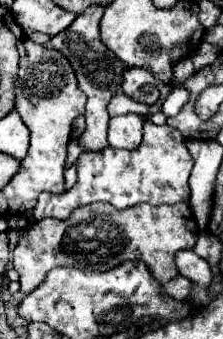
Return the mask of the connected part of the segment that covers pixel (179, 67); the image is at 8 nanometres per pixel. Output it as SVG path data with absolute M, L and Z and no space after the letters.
M185 58L176 63L174 67L174 79L184 81L186 77L190 77L195 73L195 68L190 58Z

